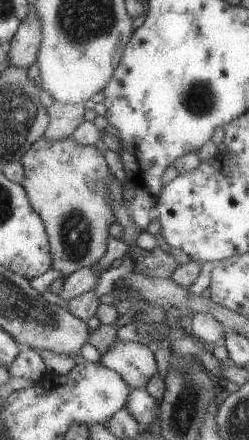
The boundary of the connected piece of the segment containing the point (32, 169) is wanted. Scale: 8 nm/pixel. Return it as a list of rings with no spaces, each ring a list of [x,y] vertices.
[[[72,138],[61,141],[37,140],[21,158],[24,169],[23,189],[27,192],[31,207],[43,220],[50,247],[51,269],[69,277],[77,270],[95,265],[107,251],[109,224],[116,222],[113,215],[109,191],[106,190],[111,171],[103,154],[95,145],[77,145]]]

